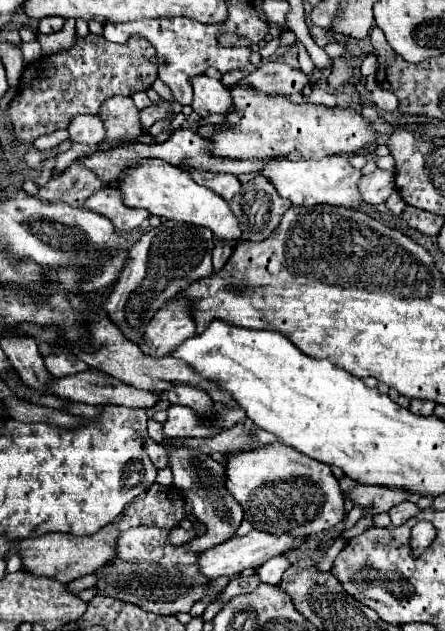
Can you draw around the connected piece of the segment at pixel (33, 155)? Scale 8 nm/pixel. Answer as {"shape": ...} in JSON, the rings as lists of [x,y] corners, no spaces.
{"shape":[[[30,145],[30,147],[26,149],[26,153],[24,153],[24,161],[26,161],[26,165],[28,165],[28,167],[38,169],[38,165],[42,163],[42,153],[40,153],[34,145]]]}

